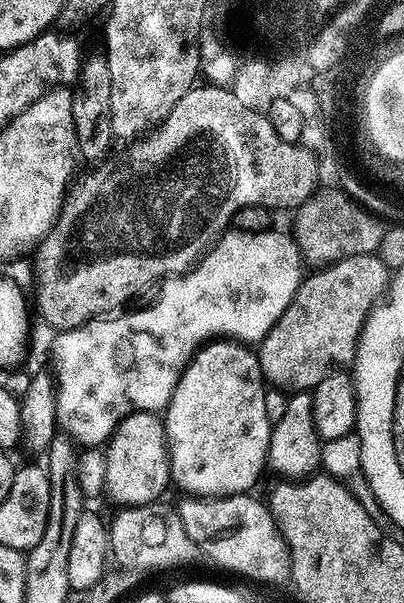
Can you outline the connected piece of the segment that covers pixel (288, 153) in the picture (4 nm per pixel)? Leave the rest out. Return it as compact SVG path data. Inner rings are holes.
M196 85L191 91L198 93L198 107L186 109L182 113L182 121L170 121L169 117L169 115L174 115L174 109L178 109L178 105L182 105L182 100L179 99L173 107L169 107L167 115L164 116L159 125L153 126L147 133L139 136L140 147L134 148L129 153L129 164L126 160L120 159L117 163L100 163L93 171L88 171L85 175L77 174L74 182L68 188L68 194L64 196L64 204L60 206L60 216L57 217L55 225L49 229L46 237L36 244L34 254L31 256L31 259L33 258L32 279L36 282L34 311L35 314L37 311L50 326L56 327L57 332L81 327L92 319L111 316L113 313L119 312L123 308L120 306L131 295L138 294L143 287L148 287L151 283L153 285L159 284L165 277L187 271L198 259L195 239L199 235L205 235L208 241L215 240L235 220L238 209L259 203L269 209L277 209L276 207L295 209L300 204L305 203L312 196L312 192L317 190L317 160L312 152L301 145L284 141L275 132L274 125L271 124L267 114L260 112L259 115L256 112L259 110L255 106L244 102L236 91L224 85ZM139 163L142 170L148 171L148 175L132 175L132 167L138 166Z

